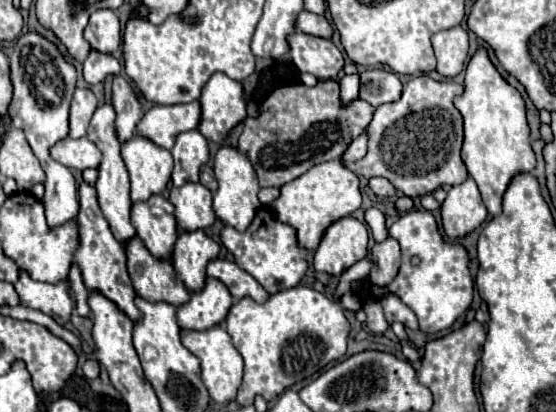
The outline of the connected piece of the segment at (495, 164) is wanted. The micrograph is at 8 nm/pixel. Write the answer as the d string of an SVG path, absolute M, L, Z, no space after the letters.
M479 48L467 64L465 90L455 98L455 106L465 120L465 142L461 150L463 162L477 182L489 214L497 216L501 212L501 200L511 178L519 172L531 172L535 168L525 100L517 88L503 80L499 70L489 60L487 50Z

